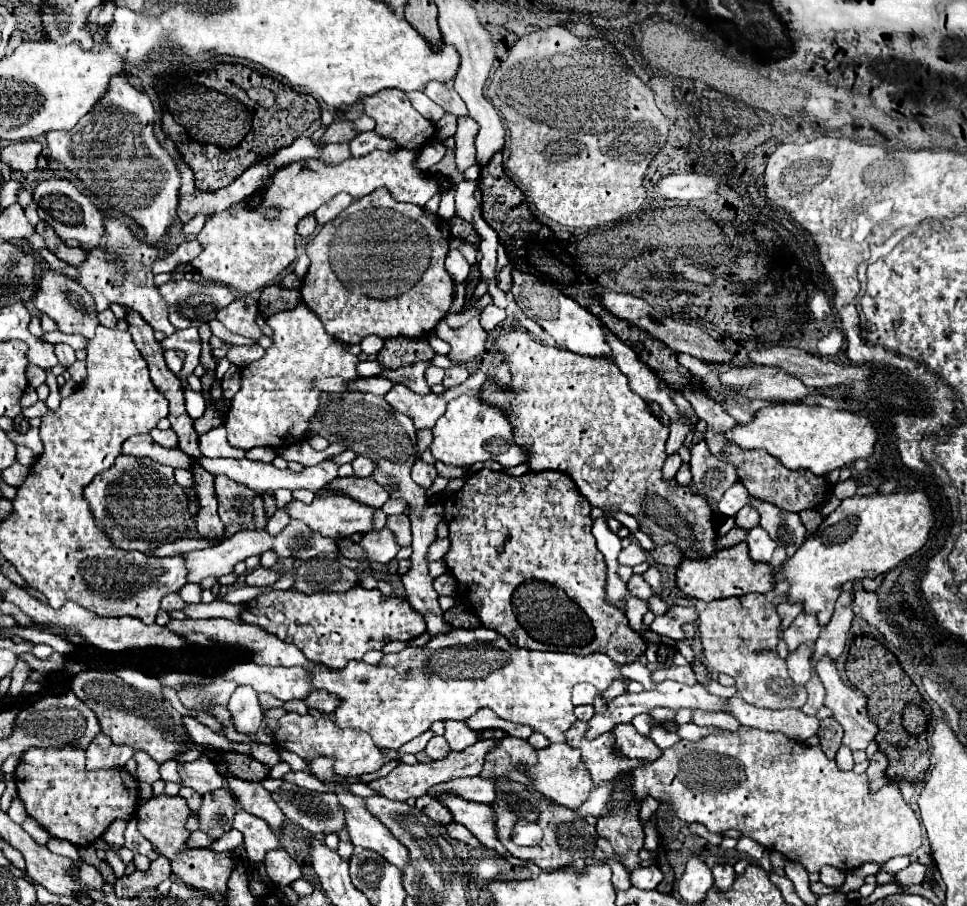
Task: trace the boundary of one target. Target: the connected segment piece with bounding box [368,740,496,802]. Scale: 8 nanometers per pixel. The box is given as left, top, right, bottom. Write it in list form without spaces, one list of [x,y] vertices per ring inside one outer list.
[[[478,740],[476,744],[472,744],[470,748],[466,748],[466,752],[450,752],[446,758],[442,760],[432,760],[432,762],[416,762],[414,766],[408,764],[398,764],[386,778],[378,778],[368,782],[368,786],[380,794],[386,796],[390,800],[408,800],[408,798],[420,798],[424,796],[430,788],[434,788],[434,784],[442,784],[446,780],[454,780],[460,776],[478,776],[482,770],[482,762],[484,756],[488,754],[488,750],[496,744],[496,740]]]

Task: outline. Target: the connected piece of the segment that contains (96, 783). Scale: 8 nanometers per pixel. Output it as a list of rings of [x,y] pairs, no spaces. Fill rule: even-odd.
[[[30,748],[30,752],[26,752],[20,758],[20,764],[14,772],[18,798],[24,802],[28,816],[38,820],[50,836],[68,840],[76,846],[92,844],[96,838],[100,838],[104,834],[104,830],[116,818],[122,818],[122,820],[134,818],[132,814],[134,814],[134,806],[138,802],[138,784],[124,768],[88,772],[84,768],[84,760],[86,760],[86,754],[76,748],[64,748],[64,750],[60,750],[60,748]]]

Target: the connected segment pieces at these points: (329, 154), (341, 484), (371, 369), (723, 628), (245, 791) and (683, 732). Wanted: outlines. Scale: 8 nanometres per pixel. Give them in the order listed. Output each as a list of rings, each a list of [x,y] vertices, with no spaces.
[[[326,144],[322,148],[322,156],[320,158],[324,158],[326,164],[338,164],[338,162],[350,158],[350,156],[352,154],[350,154],[348,144]]]
[[[334,478],[330,484],[326,484],[316,496],[322,496],[322,492],[340,492],[344,496],[350,496],[352,500],[360,500],[362,504],[368,504],[372,508],[380,508],[388,500],[388,492],[376,484],[372,478]]]
[[[372,360],[372,362],[360,362],[358,366],[356,366],[356,370],[358,370],[358,374],[360,376],[374,376],[374,374],[380,374],[384,368],[376,362],[376,360]]]
[[[746,594],[724,600],[712,600],[698,618],[698,634],[704,658],[714,672],[724,672],[736,680],[736,696],[762,708],[802,708],[806,688],[796,686],[786,672],[786,662],[778,658],[776,644],[780,618],[776,606],[764,594]]]
[[[228,776],[226,780],[228,780],[230,792],[240,800],[240,806],[246,812],[266,820],[274,832],[282,828],[282,822],[284,822],[282,810],[278,808],[276,802],[272,802],[268,790],[264,790],[258,782],[246,782],[246,780],[232,778],[232,776]]]
[[[688,722],[688,724],[680,724],[676,734],[678,734],[680,738],[686,738],[686,740],[698,740],[698,738],[706,736],[708,732],[710,732],[710,728],[700,728],[700,726]]]

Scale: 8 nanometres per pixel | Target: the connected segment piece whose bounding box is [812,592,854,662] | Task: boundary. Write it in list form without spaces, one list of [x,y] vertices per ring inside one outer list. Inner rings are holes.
[[[842,592],[828,626],[822,628],[814,644],[814,656],[812,656],[814,662],[818,662],[822,656],[830,656],[832,660],[836,660],[842,654],[846,646],[846,636],[850,632],[850,624],[854,618],[850,602],[852,602],[852,596],[848,592]]]

